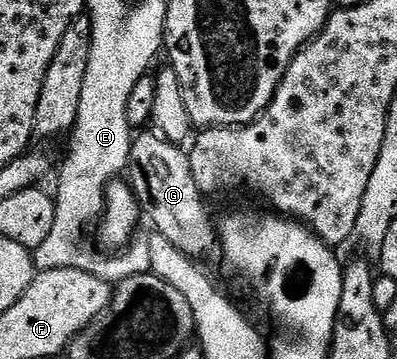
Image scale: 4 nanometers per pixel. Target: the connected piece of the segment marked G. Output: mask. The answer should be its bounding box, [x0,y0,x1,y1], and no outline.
[128,130,219,258]

